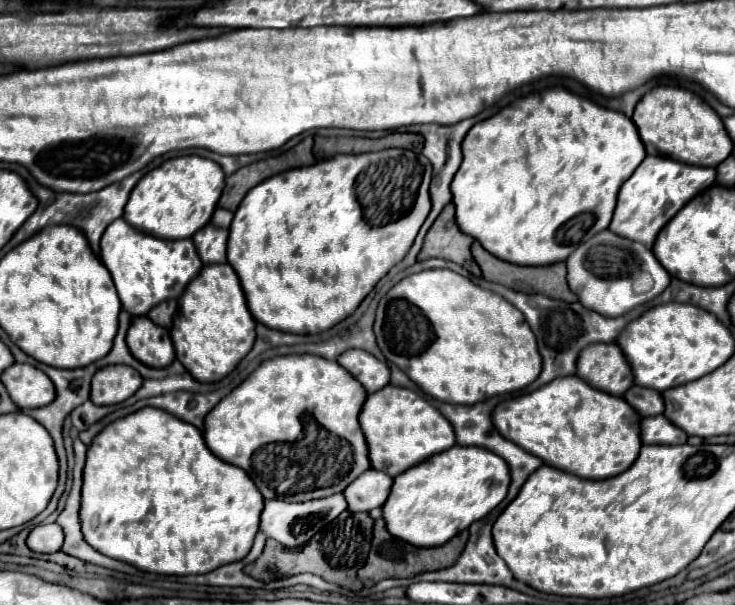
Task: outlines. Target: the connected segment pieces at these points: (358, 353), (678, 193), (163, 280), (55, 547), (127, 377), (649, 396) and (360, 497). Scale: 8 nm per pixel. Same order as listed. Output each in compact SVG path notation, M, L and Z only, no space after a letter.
M346 350L336 362L344 366L354 378L358 378L368 394L384 388L390 382L390 370L386 362L374 358L364 350Z
M646 156L642 164L636 168L636 172L632 174L632 178L622 184L618 194L618 206L614 210L614 218L608 228L618 236L642 242L644 246L652 248L660 228L684 204L688 204L702 190L710 188L714 182L716 182L714 168L688 166L666 156Z
M118 218L112 222L100 242L102 262L112 274L112 282L118 290L122 308L132 316L146 316L148 310L164 300L178 298L186 284L196 278L202 268L202 260L190 238L184 240L162 240L144 234Z
M38 524L26 540L32 552L58 552L62 548L62 542L64 534L58 524Z
M124 364L104 366L92 378L90 400L98 406L118 404L130 398L140 386L142 386L142 378L132 366L124 366Z
M632 386L626 394L624 400L640 414L640 416L652 416L652 414L662 414L664 412L664 402L662 394L656 390L648 390L642 386Z
M366 470L344 490L348 510L352 512L370 512L386 502L392 488L392 478L380 470Z

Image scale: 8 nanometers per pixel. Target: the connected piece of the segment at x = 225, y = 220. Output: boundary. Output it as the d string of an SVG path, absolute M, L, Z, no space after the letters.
M218 208L216 212L214 212L214 216L212 216L212 224L216 224L216 226L220 226L220 228L228 228L230 226L230 222L232 222L232 212L228 212L228 210L224 210L224 208Z

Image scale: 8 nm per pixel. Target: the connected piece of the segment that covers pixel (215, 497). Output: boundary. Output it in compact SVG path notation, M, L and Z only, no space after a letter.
M142 408L108 424L86 452L82 478L80 526L84 540L100 554L128 562L154 574L206 574L218 566L242 560L258 532L262 494L244 470L216 458L202 440L202 432L172 414Z

